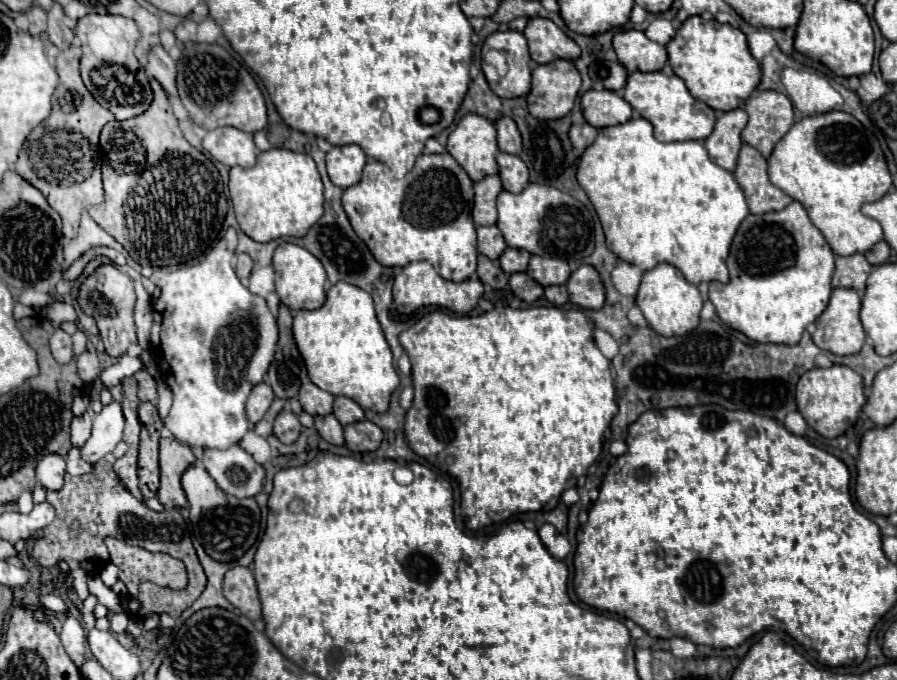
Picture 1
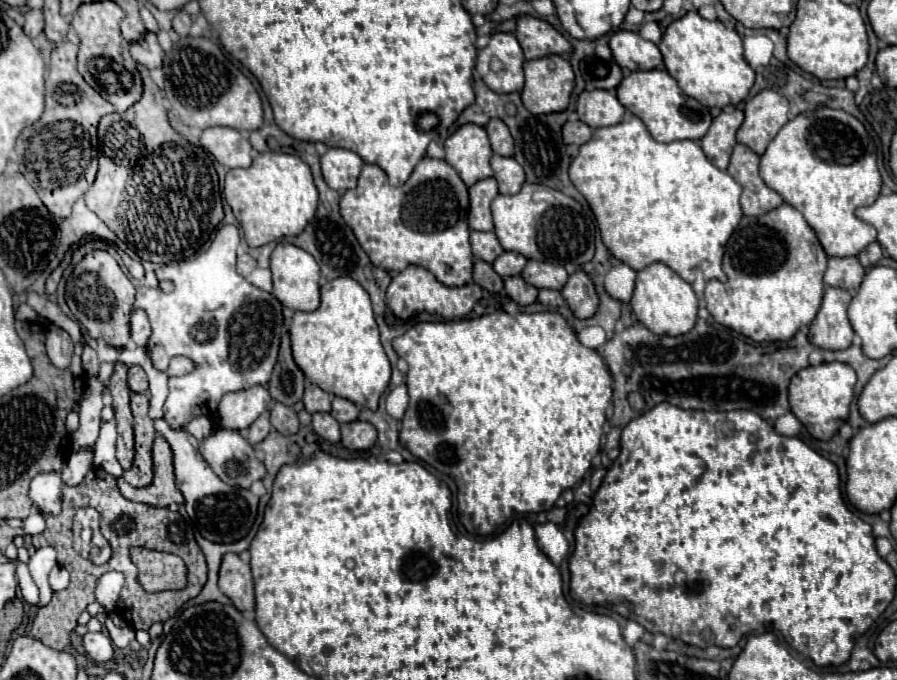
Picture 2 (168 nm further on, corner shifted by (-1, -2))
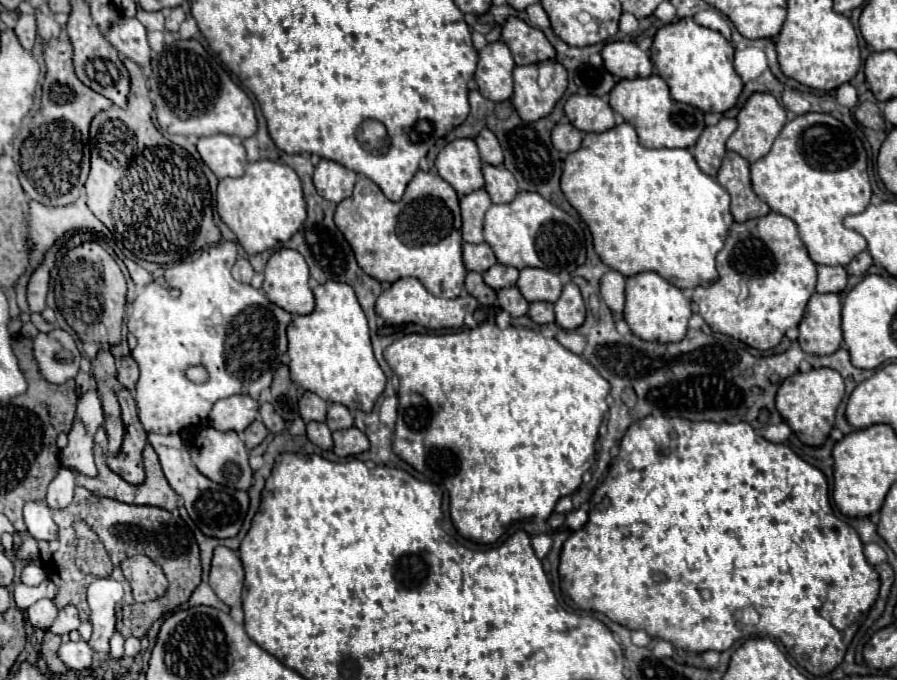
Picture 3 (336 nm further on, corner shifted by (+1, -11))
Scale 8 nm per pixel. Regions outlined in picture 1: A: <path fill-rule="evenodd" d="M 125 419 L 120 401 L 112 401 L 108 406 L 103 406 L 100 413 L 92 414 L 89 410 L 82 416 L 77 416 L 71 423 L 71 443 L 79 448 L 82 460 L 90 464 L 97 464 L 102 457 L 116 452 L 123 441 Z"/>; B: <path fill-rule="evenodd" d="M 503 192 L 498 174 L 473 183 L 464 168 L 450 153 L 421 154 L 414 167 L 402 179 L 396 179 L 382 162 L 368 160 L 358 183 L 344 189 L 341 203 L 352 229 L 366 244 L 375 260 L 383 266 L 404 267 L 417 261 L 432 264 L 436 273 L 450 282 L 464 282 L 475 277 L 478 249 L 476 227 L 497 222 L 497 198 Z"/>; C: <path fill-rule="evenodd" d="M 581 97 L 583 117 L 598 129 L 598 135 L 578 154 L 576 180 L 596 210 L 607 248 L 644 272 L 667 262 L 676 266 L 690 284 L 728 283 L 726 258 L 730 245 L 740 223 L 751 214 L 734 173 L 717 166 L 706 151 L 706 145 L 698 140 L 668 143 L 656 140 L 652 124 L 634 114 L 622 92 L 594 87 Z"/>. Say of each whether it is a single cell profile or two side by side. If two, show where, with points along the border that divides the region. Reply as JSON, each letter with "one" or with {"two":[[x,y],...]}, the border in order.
{"A":{"two":[[93,414],[90,435],[81,448]]},"B":{"two":[[473,183],[470,213],[473,222],[477,226]]},"C":{"two":[[634,114],[622,123],[598,129]]}}

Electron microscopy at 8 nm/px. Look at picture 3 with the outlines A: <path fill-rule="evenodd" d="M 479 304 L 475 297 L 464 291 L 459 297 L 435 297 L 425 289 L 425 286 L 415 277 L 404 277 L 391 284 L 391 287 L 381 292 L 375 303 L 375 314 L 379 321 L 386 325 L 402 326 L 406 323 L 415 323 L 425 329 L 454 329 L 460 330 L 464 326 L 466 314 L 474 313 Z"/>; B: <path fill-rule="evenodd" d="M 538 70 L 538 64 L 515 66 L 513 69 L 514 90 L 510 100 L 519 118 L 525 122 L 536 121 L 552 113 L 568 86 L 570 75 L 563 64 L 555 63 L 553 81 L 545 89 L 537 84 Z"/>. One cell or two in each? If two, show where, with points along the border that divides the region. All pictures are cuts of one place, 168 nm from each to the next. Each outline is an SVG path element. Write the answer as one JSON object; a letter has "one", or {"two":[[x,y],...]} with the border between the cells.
{"A":"one","B":"one"}

